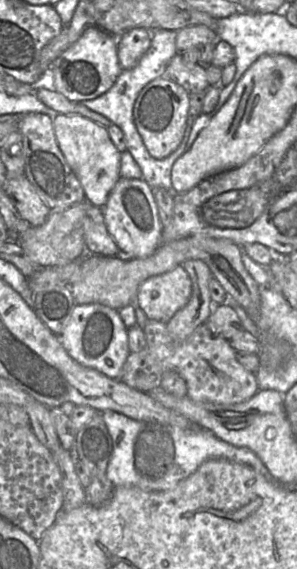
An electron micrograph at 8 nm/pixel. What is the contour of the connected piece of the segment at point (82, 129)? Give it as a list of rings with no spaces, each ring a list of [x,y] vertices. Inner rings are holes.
[[[54,114],[52,121],[58,146],[79,180],[86,200],[102,209],[120,178],[120,152],[111,141],[107,128],[81,115]]]

